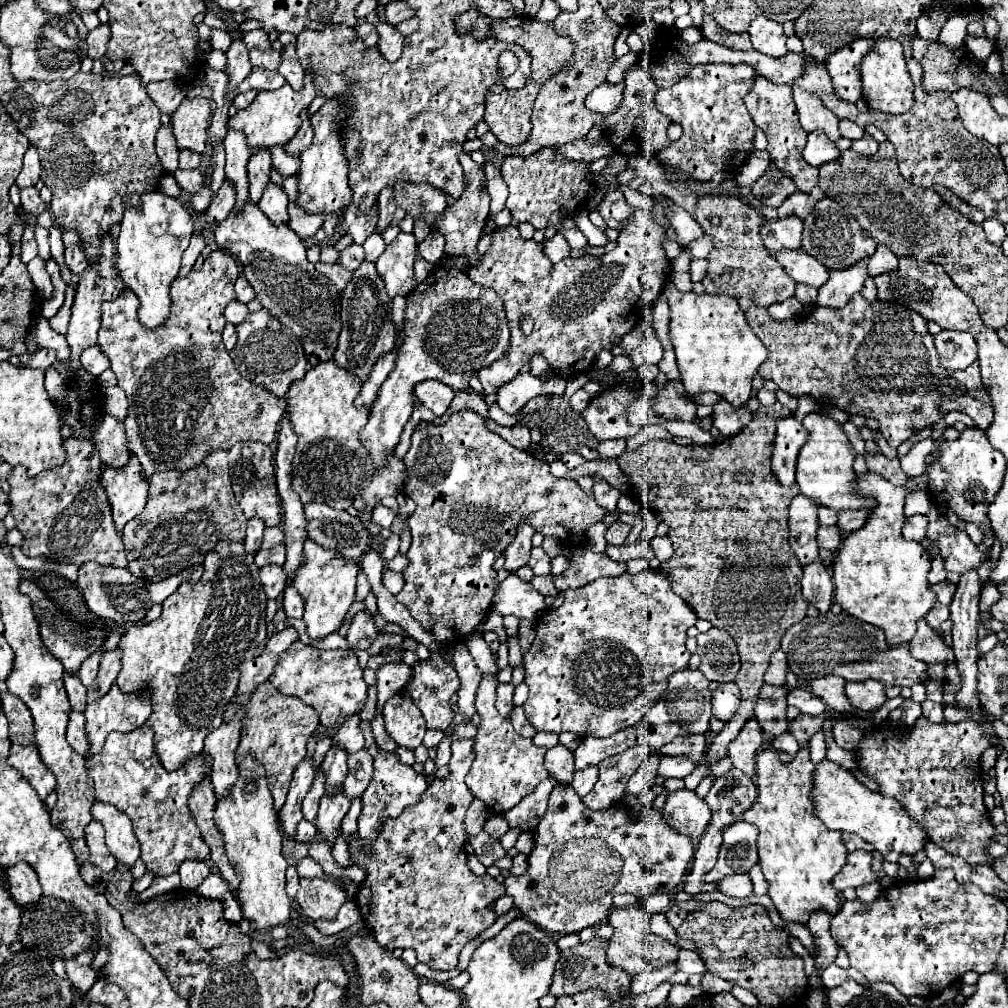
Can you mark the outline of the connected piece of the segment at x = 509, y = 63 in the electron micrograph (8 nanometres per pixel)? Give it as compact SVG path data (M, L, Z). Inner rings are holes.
M504 52L504 54L500 56L502 76L510 76L510 74L516 70L516 66L518 66L518 60L516 60L516 56L514 56L512 52Z

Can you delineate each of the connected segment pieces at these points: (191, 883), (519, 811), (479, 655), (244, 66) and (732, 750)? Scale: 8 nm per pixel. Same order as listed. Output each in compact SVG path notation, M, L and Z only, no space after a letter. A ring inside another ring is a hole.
M186 860L180 870L178 870L180 878L182 878L182 888L184 890L196 890L202 880L210 874L210 866L206 862L198 862L198 860Z
M546 778L544 782L538 784L536 792L526 796L516 808L508 810L504 814L504 818L510 822L510 828L522 826L522 830L534 830L540 822L540 816L544 816L544 812L546 812L548 796L554 786L556 786L556 780Z
M474 630L474 632L466 638L466 644L468 644L468 650L470 650L476 666L478 666L482 672L492 674L492 676L496 678L500 670L498 670L498 664L496 664L496 660L494 660L494 654L492 654L490 646L488 646L488 644L484 642L484 638L482 638L482 632L480 632L480 630Z
M234 40L234 44L226 52L226 56L228 56L226 76L230 78L230 88L236 88L252 70L252 62L248 58L248 48L246 48L244 40Z
M748 720L748 724L744 724L736 740L728 744L728 756L734 768L742 770L746 776L752 778L756 774L756 754L762 750L762 744L764 744L764 736L760 732L758 722Z

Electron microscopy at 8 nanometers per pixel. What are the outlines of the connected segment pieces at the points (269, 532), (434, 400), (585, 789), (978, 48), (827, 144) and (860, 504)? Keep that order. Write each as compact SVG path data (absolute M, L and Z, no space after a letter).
M266 528L264 532L261 549L271 549L279 544L283 544L285 540L284 530L282 528Z
M424 380L424 382L416 384L414 392L416 392L416 398L426 408L430 408L436 416L442 416L450 408L452 398L456 396L456 392L452 388L448 388L442 382L436 382L436 380Z
M588 766L584 770L576 770L574 772L572 788L578 792L578 796L586 796L594 788L596 780L598 780L598 768L596 766Z
M966 36L964 40L966 50L970 50L978 60L986 60L990 56L990 52L994 50L992 42L988 38L974 38L974 36Z
M812 132L808 134L808 144L802 152L804 160L812 166L822 166L824 162L832 162L840 158L838 146L824 134L824 132Z
M812 412L804 418L804 428L808 430L808 442L804 450L798 454L798 468L796 468L796 484L800 486L802 494L816 500L820 506L832 510L860 510L860 508L874 508L876 500L868 496L860 496L856 490L856 474L854 474L854 458L856 450L848 442L842 426L834 422L826 414Z

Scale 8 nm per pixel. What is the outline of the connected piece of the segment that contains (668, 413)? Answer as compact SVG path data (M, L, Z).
M668 382L668 386L664 390L660 390L658 398L650 400L650 404L666 420L692 422L696 418L696 404L686 400L686 398L682 398L682 396L678 396L672 382Z

